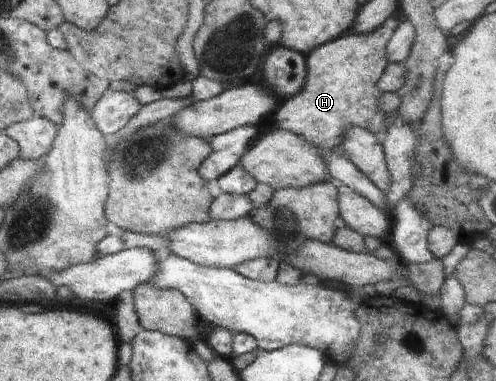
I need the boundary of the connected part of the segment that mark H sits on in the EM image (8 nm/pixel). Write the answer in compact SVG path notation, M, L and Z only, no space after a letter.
M391 16L378 28L370 32L346 32L342 36L324 43L306 54L307 73L303 87L298 91L298 94L288 98L274 114L279 128L301 136L306 142L312 143L318 149L335 150L338 156L346 156L343 144L347 138L346 132L349 127L360 127L361 129L369 130L382 141L387 129L384 126L384 121L393 113L386 114L381 111L379 98L382 92L377 89L377 82L389 62L386 48L387 42L398 25L398 20Z

